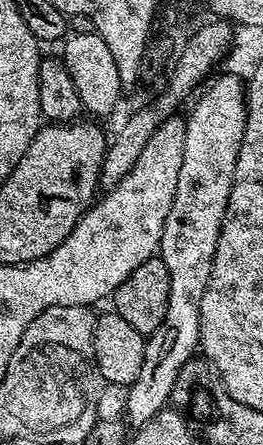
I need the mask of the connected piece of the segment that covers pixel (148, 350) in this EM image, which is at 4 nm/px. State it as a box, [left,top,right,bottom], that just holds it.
[125,74,247,428]

